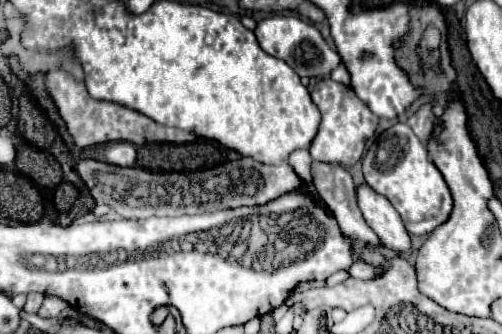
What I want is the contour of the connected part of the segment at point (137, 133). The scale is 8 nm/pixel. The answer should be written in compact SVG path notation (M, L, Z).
M54 69L46 75L46 87L62 115L62 119L66 121L66 127L70 131L70 135L74 137L74 143L78 147L92 147L98 143L108 143L108 141L130 141L130 143L190 143L196 139L194 133L182 131L182 129L170 129L166 125L160 125L156 121L152 121L150 117L142 115L136 109L130 109L126 105L118 105L112 101L98 101L92 99L86 91L86 85L82 81L76 81L74 75L70 75L64 69Z

